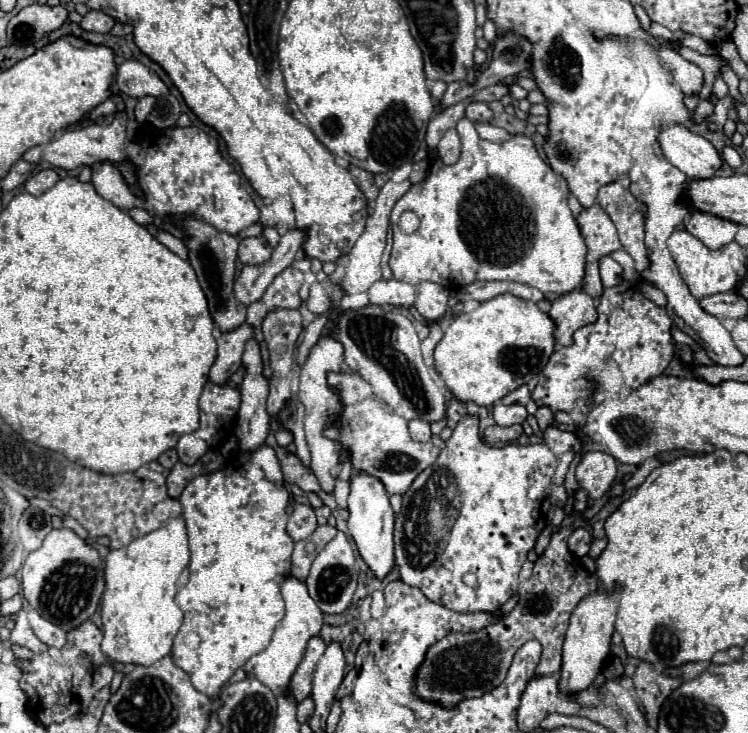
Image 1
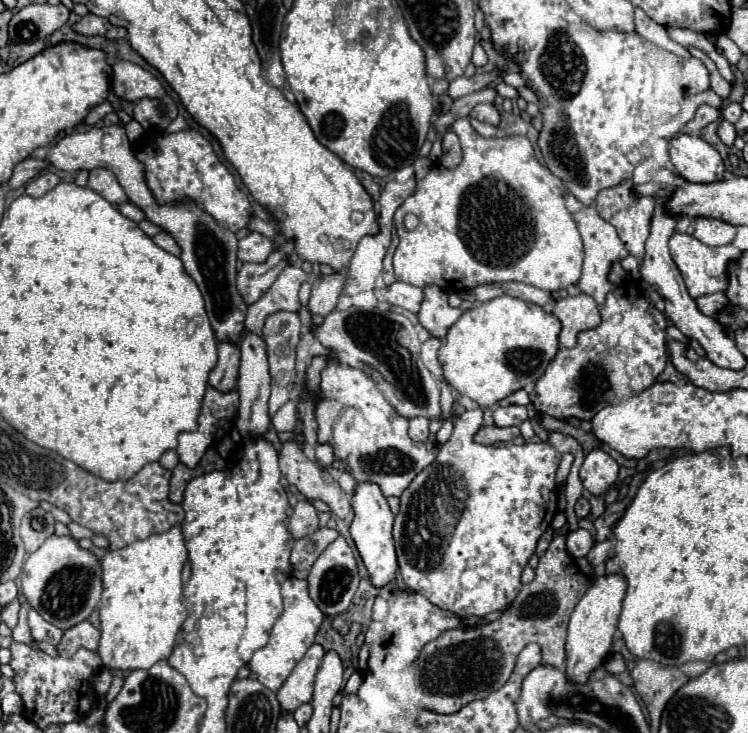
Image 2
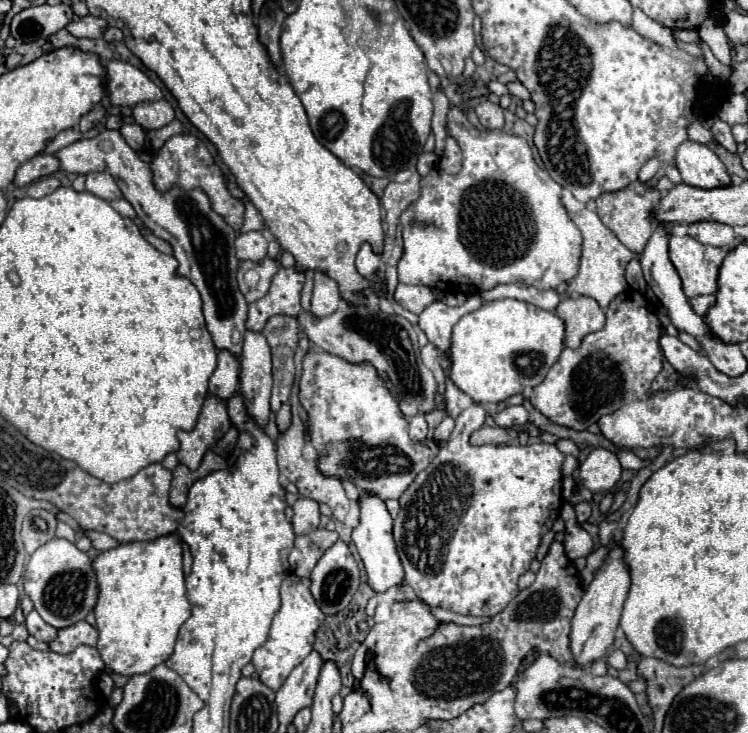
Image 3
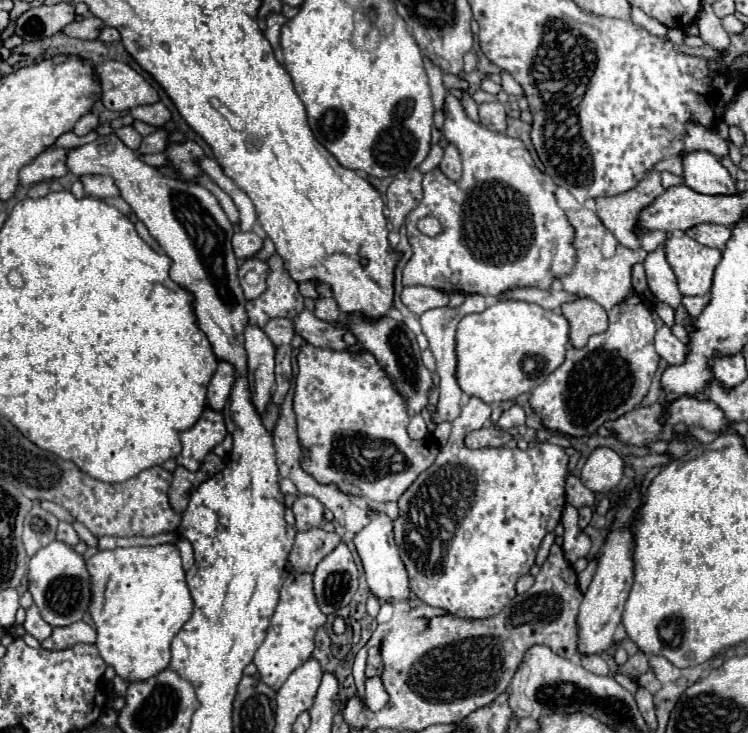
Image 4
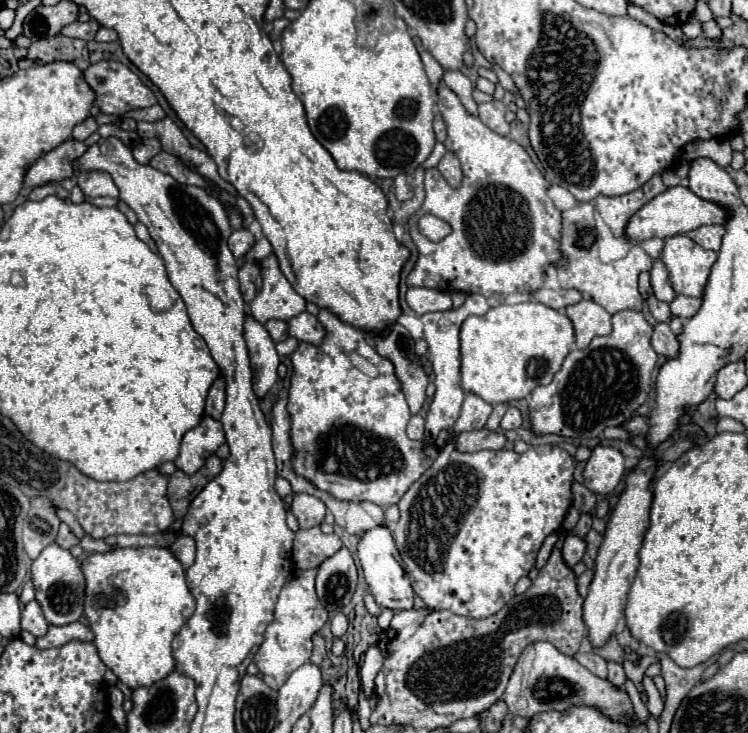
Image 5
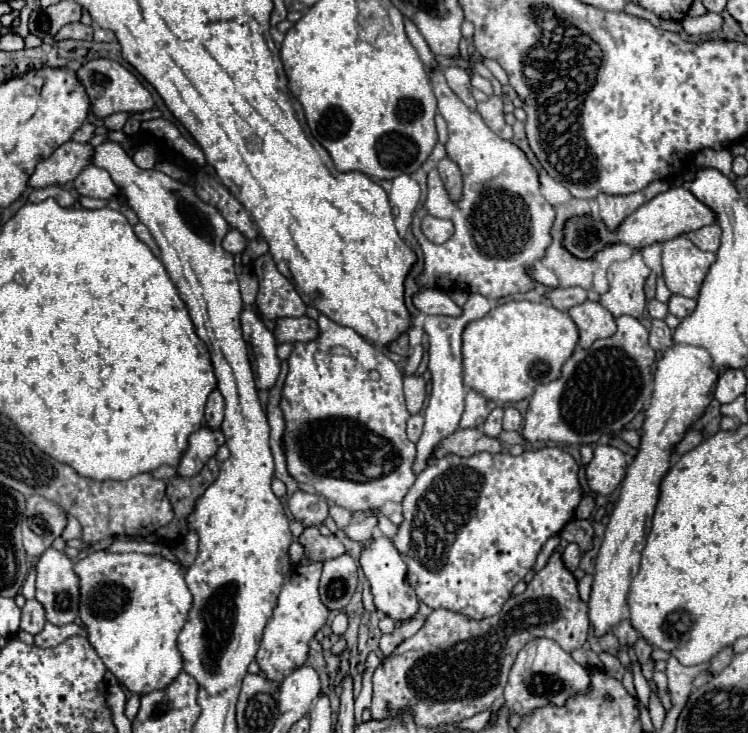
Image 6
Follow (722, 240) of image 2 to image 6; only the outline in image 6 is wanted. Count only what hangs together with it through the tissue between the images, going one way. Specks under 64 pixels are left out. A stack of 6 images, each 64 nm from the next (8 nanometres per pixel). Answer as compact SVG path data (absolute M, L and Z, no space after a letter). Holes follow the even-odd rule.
M710 224L710 226L704 226L696 232L690 232L688 238L700 248L700 250L708 250L708 252L716 252L720 248L720 226L718 224Z

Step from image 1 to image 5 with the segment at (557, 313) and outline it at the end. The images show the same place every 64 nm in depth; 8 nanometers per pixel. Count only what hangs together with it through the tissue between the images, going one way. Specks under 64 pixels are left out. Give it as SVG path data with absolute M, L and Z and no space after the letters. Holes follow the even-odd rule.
M582 300L566 308L568 318L576 330L576 346L584 350L592 338L608 336L612 332L612 316L594 300Z

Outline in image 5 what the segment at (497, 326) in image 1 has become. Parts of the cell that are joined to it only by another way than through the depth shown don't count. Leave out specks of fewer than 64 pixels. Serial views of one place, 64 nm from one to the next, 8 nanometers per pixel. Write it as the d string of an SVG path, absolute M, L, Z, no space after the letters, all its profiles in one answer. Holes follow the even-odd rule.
M526 300L520 304L494 306L484 316L470 316L462 324L460 384L466 392L474 392L490 404L522 400L536 386L548 384L554 378L574 340L570 318L542 302Z

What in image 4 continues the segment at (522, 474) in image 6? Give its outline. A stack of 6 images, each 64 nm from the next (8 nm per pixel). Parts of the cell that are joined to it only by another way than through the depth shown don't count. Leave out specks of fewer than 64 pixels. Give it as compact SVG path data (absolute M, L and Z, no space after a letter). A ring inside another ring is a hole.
M476 396L462 406L462 414L452 422L452 434L434 464L400 496L400 518L394 522L396 546L408 570L412 592L422 602L460 618L496 616L516 596L516 580L530 572L542 538L554 532L566 506L570 458L564 448L550 442L532 444L528 450L517 447L470 450L464 446L464 434L480 430L488 422L490 412L492 408Z

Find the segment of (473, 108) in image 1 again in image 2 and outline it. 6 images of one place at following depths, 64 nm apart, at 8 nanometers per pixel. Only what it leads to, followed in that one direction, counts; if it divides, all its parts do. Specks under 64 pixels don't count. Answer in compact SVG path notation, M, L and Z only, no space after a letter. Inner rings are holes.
M478 104L472 110L472 116L478 118L480 122L486 122L486 124L492 124L492 126L500 124L500 112L498 112L498 108L494 104Z

